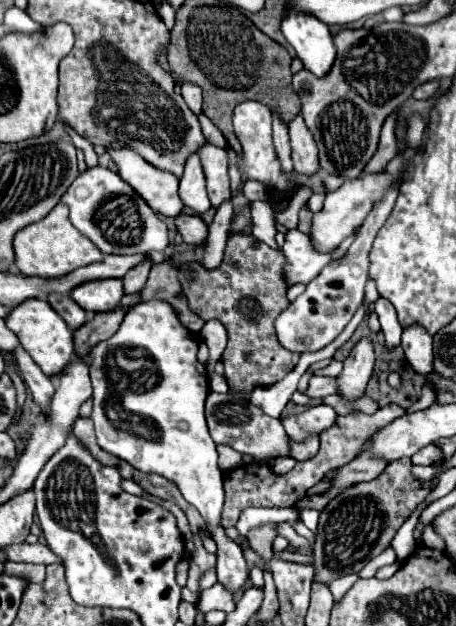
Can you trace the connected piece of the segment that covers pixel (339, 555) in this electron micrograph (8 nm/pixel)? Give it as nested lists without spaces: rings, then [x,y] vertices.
[[[396,460],[386,470],[370,480],[354,484],[342,490],[320,512],[314,544],[314,568],[316,580],[330,584],[344,574],[360,572],[374,556],[390,546],[404,520],[426,500],[430,494],[430,482],[420,482],[410,472],[410,460]]]

